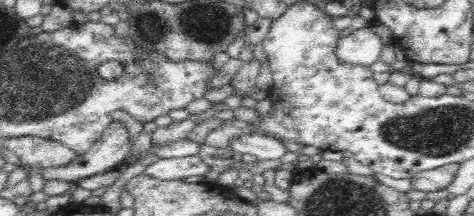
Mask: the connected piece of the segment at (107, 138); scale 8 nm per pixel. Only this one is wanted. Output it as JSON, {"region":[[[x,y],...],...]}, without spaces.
{"region":[[[114,120],[87,153],[79,155],[64,166],[44,168],[42,179],[46,182],[58,180],[77,184],[92,176],[111,172],[121,167],[131,152],[128,137],[126,127]]]}

